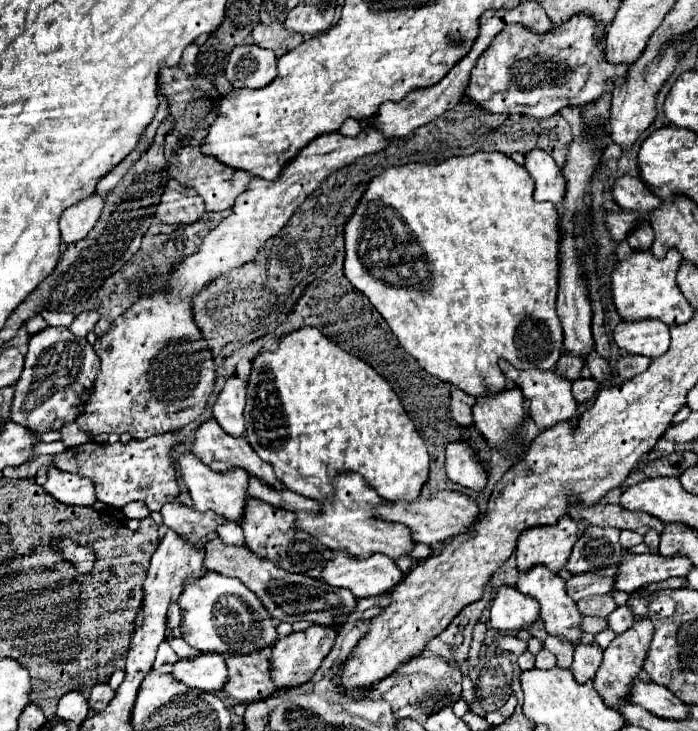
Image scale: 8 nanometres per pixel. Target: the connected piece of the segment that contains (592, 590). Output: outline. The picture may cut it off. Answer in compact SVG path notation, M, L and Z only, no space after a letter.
M582 572L580 576L570 576L566 580L566 590L572 600L580 600L594 594L608 594L612 590L614 578L598 576L596 572Z

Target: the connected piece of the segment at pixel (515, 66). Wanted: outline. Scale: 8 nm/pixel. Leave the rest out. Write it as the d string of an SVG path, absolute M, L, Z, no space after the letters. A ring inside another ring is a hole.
M576 14L566 24L546 34L536 34L520 24L510 24L492 40L478 58L466 96L494 114L520 112L534 118L548 118L564 106L584 106L624 84L628 68L604 62L604 36L596 36L596 20Z

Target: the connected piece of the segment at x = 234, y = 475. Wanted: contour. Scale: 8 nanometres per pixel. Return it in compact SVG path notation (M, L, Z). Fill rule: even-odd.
M174 450L174 456L176 456L176 462L178 462L178 470L180 470L182 482L186 484L196 510L200 510L200 512L214 510L216 514L220 514L220 516L224 516L226 520L232 520L232 522L238 522L242 518L242 514L244 514L244 502L248 498L248 494L246 494L248 474L244 470L230 468L228 472L212 472L192 452L182 452L180 454L180 452Z

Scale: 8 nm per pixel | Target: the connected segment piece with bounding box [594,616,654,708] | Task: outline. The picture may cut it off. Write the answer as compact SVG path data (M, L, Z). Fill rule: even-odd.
M638 618L632 628L628 628L626 632L618 634L608 648L604 648L604 658L602 658L602 664L596 672L596 678L594 678L594 686L596 690L600 692L600 696L604 698L606 706L610 708L616 708L620 702L626 702L626 696L628 696L628 688L630 684L634 682L634 678L638 678L638 670L642 668L642 662L644 662L644 656L646 656L646 650L648 650L648 644L652 640L652 632L654 632L654 624L650 622L650 618Z

